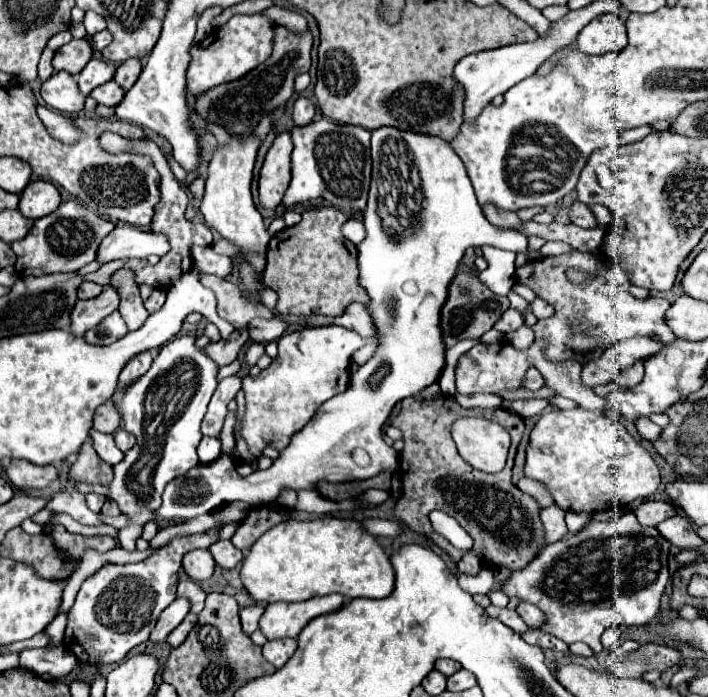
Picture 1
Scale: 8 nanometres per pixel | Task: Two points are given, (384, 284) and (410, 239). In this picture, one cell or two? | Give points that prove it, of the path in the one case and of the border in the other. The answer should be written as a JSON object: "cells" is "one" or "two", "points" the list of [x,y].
{"cells":"one","points":[[397,262]]}

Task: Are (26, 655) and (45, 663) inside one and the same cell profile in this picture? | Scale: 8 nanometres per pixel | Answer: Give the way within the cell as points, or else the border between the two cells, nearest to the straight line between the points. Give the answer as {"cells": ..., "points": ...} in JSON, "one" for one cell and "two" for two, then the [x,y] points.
{"cells":"one","points":[[44,665]]}

